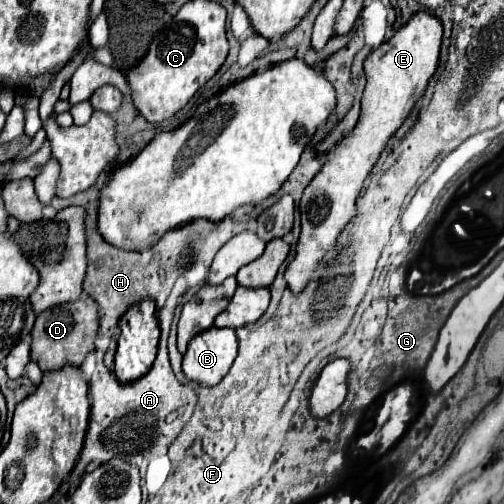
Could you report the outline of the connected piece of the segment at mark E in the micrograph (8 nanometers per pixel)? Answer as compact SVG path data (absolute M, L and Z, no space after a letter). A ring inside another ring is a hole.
M417 13L389 41L385 41L365 59L367 85L361 99L359 121L353 133L345 135L343 141L327 153L327 163L307 185L299 203L301 237L297 243L297 255L285 271L285 281L295 295L307 287L321 259L335 249L337 237L357 215L357 197L363 181L367 179L393 133L413 111L417 99L425 93L429 79L439 67L441 39L441 21L429 13Z

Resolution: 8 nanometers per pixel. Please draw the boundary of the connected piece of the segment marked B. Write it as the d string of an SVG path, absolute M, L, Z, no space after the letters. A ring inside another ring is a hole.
M211 327L209 331L203 331L201 335L197 335L189 341L187 353L183 355L183 373L189 381L201 383L201 385L217 385L221 381L221 377L231 369L235 357L237 357L237 335L235 335L235 331Z

